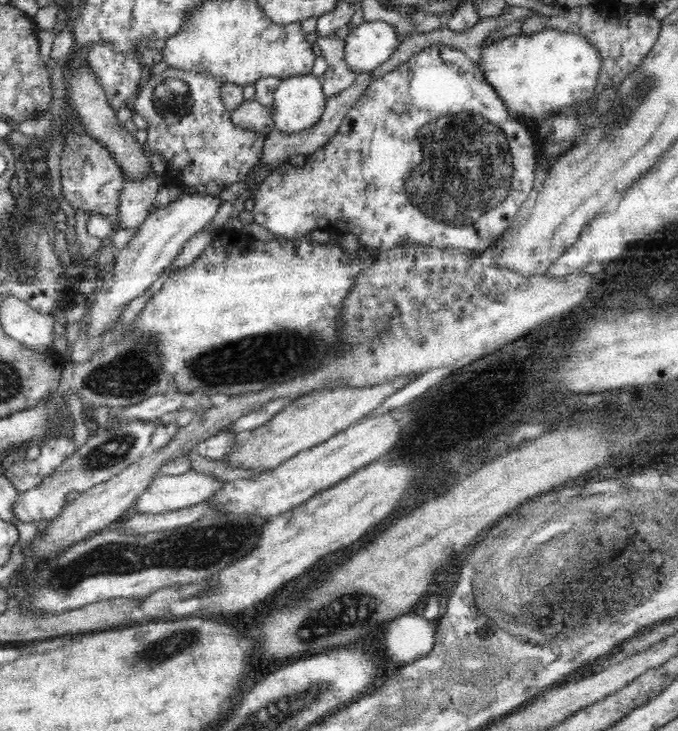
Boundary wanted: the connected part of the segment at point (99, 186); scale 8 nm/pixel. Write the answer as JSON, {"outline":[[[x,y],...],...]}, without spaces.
{"outline":[[[72,125],[64,131],[66,140],[61,152],[61,185],[64,200],[74,210],[84,210],[86,214],[97,212],[112,217],[119,221],[117,206],[119,203],[119,192],[125,183],[125,174],[121,166],[113,159],[111,152],[104,150],[101,143],[95,143],[83,131]]]}

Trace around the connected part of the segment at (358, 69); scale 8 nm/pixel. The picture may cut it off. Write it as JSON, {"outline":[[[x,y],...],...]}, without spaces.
{"outline":[[[364,21],[344,38],[344,60],[355,73],[370,72],[397,49],[396,29],[385,21]]]}

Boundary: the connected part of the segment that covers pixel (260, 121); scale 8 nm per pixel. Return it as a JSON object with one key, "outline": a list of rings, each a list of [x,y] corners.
{"outline":[[[244,99],[243,103],[239,104],[237,109],[228,112],[228,115],[232,124],[260,133],[266,138],[270,132],[276,130],[274,121],[271,120],[272,111],[271,107],[258,103],[256,99]]]}

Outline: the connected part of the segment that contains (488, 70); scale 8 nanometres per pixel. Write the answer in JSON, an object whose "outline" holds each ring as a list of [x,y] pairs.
{"outline":[[[552,28],[531,35],[521,34],[497,39],[480,50],[479,61],[475,63],[511,114],[546,116],[560,110],[562,106],[570,106],[570,102],[584,102],[592,98],[594,88],[598,84],[602,58],[583,36]]]}

